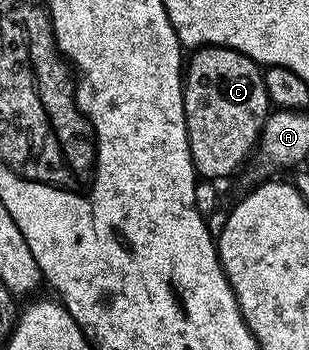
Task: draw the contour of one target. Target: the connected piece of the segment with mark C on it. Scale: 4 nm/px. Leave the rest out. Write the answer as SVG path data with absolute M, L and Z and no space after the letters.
M199 47L190 55L183 71L187 141L198 176L221 181L248 157L249 131L260 133L269 119L265 76L255 60L230 47Z

